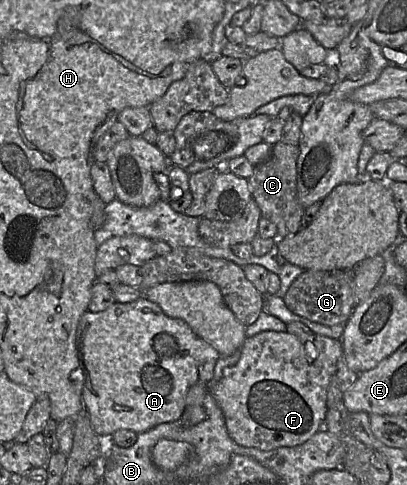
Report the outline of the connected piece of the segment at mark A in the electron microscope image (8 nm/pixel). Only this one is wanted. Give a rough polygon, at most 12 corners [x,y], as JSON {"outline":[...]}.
{"outline":[[141,296],[80,318],[97,435],[181,419],[221,357]]}

